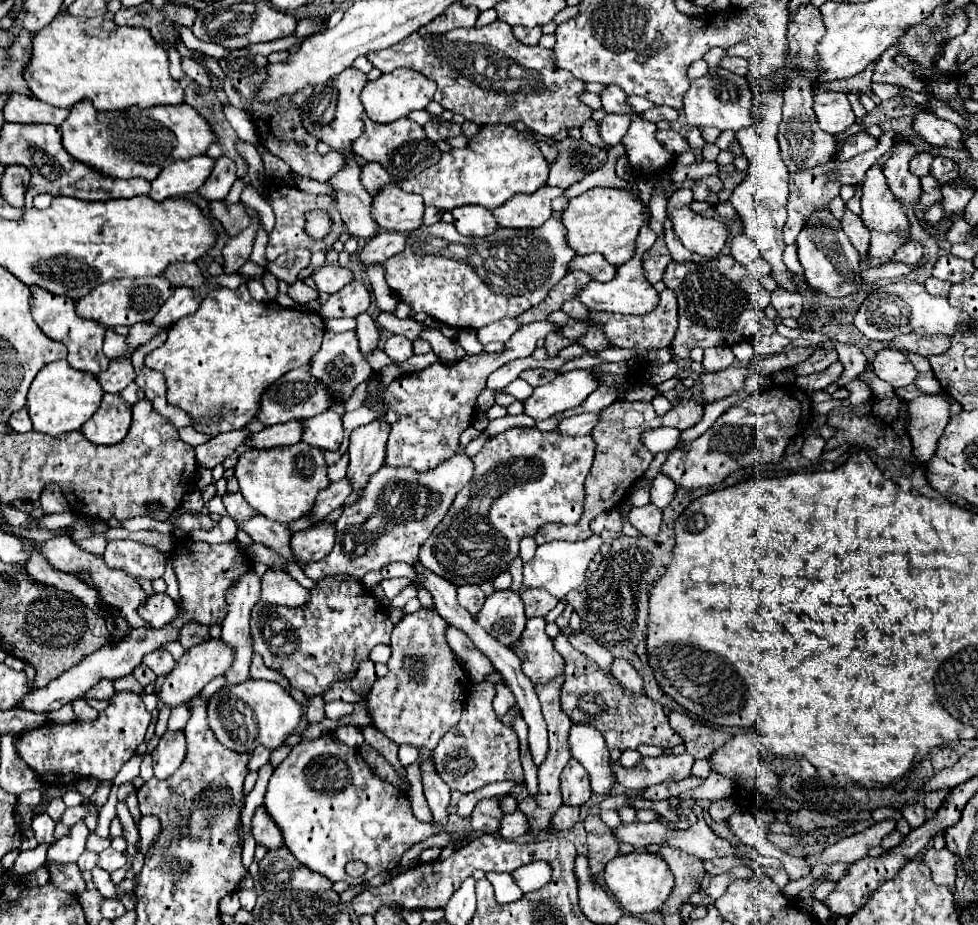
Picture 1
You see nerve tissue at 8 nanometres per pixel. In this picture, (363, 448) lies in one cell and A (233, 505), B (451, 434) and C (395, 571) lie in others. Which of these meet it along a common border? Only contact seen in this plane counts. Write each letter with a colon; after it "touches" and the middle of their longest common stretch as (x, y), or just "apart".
A: apart
B: touches (386, 443)
C: apart

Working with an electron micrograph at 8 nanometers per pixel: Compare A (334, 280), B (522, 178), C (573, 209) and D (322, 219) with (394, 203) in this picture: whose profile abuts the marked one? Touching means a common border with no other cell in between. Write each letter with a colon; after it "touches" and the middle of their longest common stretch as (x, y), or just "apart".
A: apart
B: touches (413, 193)
C: apart
D: apart

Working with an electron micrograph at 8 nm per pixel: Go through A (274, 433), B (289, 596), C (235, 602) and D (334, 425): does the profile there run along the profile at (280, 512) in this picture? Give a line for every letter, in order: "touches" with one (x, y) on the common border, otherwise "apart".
A: touches (280, 445)
B: apart
C: apart
D: touches (312, 445)

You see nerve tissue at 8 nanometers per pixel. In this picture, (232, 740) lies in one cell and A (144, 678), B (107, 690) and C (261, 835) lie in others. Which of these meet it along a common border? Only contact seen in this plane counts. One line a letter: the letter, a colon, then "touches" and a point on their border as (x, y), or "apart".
A: apart
B: apart
C: apart

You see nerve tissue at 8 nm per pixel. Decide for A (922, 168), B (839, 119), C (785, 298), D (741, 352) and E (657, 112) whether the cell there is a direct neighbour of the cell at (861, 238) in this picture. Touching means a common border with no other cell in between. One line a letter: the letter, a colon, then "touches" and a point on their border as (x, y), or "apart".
A: apart
B: apart
C: apart
D: apart
E: apart

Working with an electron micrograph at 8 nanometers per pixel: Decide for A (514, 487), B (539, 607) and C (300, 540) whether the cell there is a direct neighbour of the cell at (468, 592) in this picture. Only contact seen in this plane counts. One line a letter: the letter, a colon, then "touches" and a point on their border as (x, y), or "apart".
A: touches (468, 584)
B: apart
C: apart

